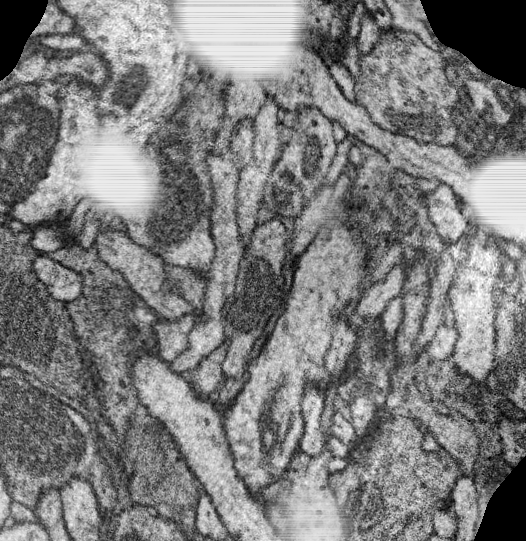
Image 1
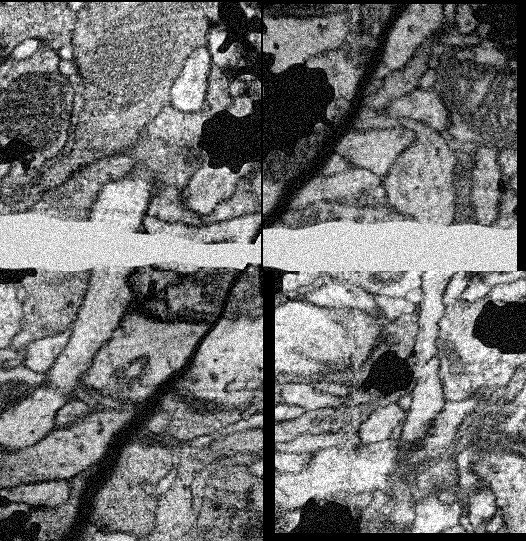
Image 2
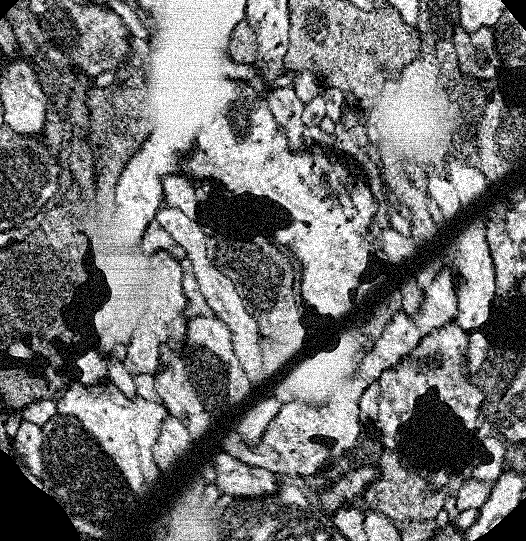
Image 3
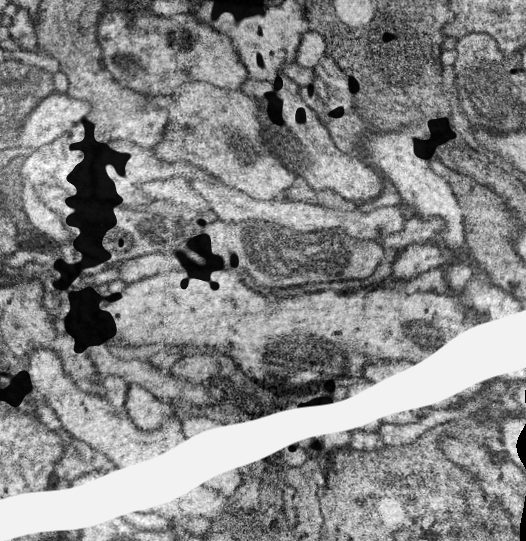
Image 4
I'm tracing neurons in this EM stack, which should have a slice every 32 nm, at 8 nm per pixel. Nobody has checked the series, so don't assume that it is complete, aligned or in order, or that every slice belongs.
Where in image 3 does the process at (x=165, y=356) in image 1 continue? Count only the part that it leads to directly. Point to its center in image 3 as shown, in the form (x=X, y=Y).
(x=157, y=237)

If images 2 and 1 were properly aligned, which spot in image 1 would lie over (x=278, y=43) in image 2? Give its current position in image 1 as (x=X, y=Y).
(x=67, y=181)

